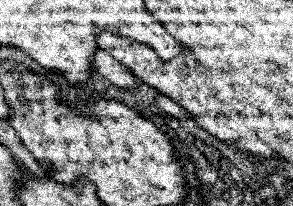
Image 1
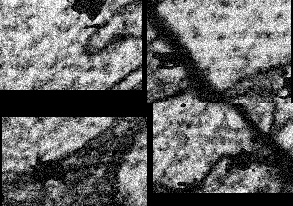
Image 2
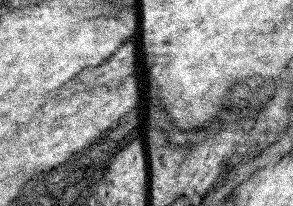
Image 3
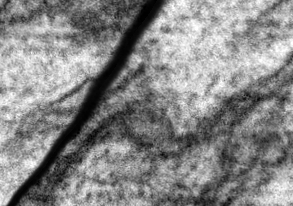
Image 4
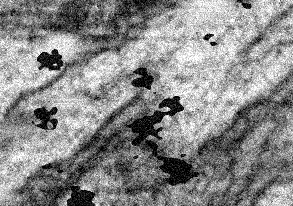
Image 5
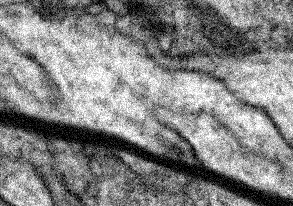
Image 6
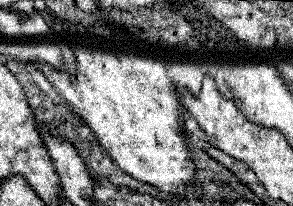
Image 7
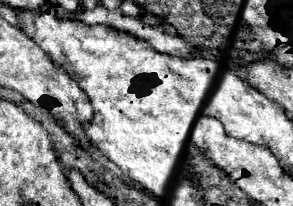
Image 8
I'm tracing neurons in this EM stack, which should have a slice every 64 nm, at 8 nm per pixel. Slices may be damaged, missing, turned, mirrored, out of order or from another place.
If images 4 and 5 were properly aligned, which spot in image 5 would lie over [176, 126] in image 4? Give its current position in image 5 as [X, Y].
[186, 133]

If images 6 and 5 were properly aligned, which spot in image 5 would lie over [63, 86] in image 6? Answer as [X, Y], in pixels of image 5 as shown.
[224, 65]

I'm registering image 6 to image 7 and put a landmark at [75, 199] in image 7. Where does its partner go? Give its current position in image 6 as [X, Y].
[79, 193]

